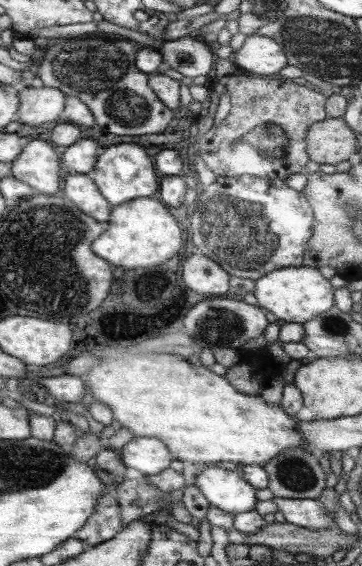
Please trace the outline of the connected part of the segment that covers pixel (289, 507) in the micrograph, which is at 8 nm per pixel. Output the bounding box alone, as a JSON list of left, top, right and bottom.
[274,496,333,530]

